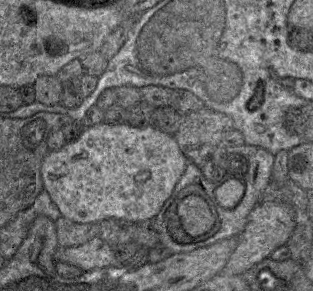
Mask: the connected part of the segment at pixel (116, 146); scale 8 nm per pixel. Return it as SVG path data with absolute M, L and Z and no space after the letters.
M105 122L85 128L81 135L59 150L48 151L42 166L44 189L56 204L62 217L78 223L101 223L107 219L142 223L155 219L189 163L174 135L155 126L134 127L130 124Z

